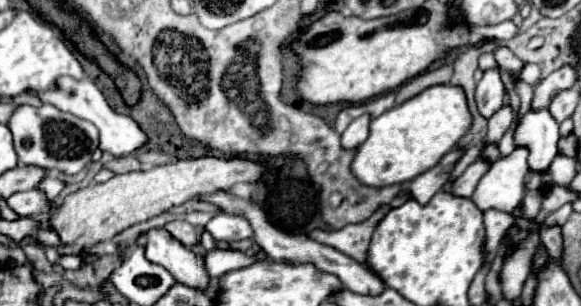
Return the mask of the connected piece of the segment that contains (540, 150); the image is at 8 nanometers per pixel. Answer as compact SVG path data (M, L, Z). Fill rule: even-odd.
M548 108L528 110L514 130L514 146L528 148L528 168L532 172L548 172L548 166L558 156L558 122Z

